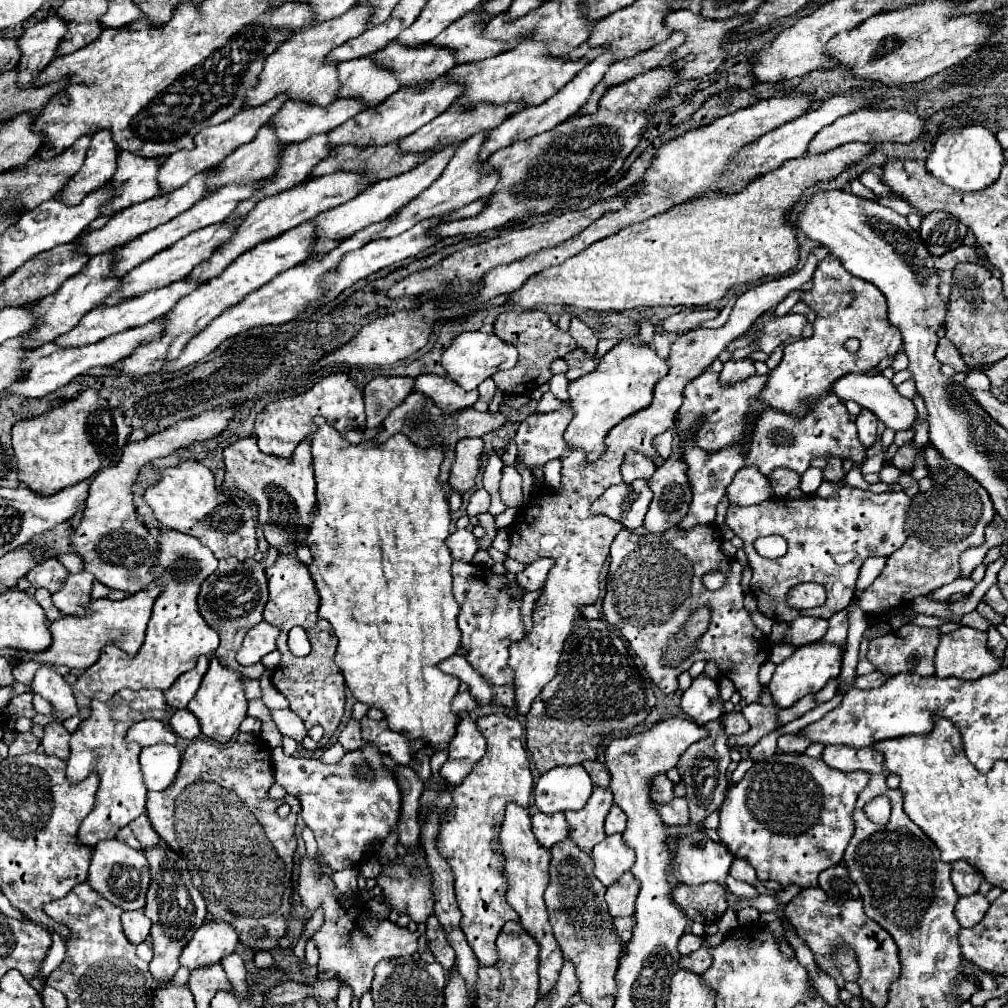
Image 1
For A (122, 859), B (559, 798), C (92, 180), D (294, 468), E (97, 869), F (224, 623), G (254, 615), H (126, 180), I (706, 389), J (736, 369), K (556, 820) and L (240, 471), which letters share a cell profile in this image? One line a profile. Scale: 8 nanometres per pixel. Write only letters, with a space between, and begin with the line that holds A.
A E
B
C
D L
F G
H
I
J
K

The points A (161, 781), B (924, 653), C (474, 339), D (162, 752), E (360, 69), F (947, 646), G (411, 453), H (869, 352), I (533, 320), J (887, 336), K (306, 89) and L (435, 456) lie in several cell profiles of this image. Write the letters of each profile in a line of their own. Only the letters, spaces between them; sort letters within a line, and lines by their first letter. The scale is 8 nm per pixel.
A D
B
C
E
F
G L
H J
I
K

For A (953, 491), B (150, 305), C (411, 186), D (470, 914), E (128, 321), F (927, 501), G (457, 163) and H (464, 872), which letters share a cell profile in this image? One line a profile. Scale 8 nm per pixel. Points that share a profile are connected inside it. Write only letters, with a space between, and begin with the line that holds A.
A F
B E
C
D H
G

